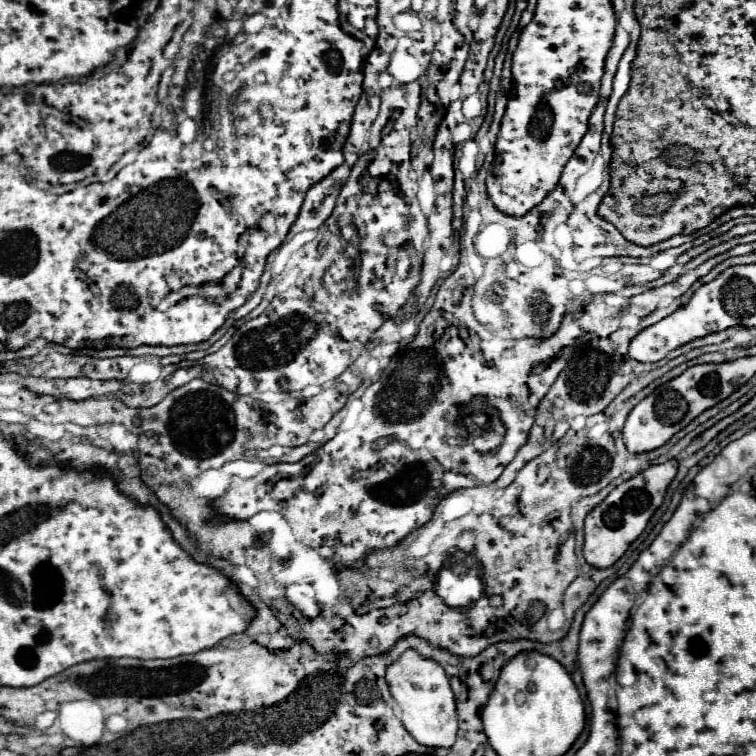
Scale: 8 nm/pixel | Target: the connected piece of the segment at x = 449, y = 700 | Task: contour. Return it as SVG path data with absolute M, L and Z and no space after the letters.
M408 650L400 656L398 662L386 668L386 680L394 700L402 708L402 724L412 734L412 738L422 746L452 748L458 734L458 714L456 698L442 666L422 658L414 650Z

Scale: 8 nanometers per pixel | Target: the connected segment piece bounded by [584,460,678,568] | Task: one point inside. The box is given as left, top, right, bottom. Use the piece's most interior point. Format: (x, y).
(614, 524)

